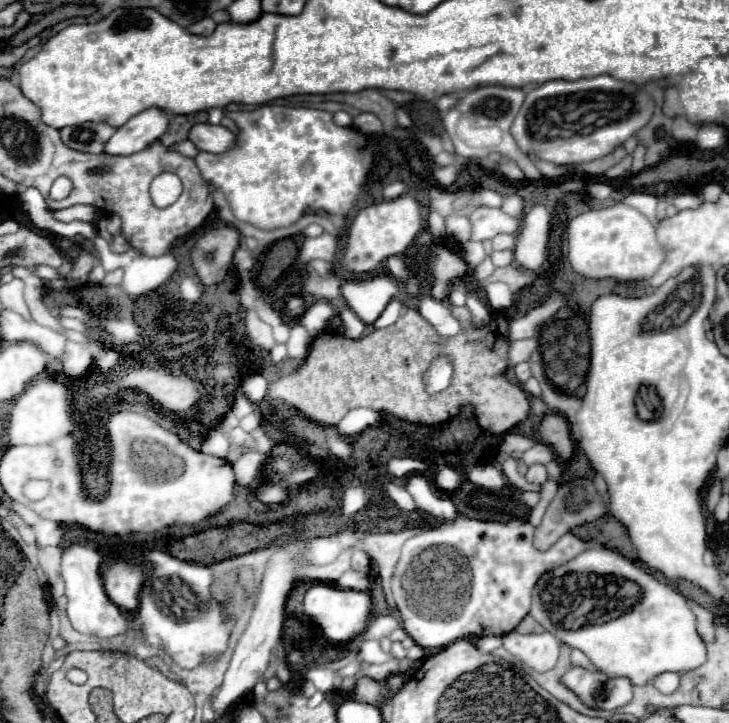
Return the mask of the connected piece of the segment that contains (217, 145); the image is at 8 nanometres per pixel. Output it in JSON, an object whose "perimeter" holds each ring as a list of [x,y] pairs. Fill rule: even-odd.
{"perimeter":[[[196,124],[190,130],[190,140],[204,152],[224,154],[236,146],[238,136],[222,124]]]}

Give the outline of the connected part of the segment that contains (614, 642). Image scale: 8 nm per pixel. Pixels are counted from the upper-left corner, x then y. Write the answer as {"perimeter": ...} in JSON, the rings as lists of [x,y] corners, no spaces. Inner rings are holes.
{"perimeter":[[[590,548],[580,556],[576,556],[574,560],[556,568],[554,574],[546,574],[546,578],[542,578],[534,588],[534,602],[530,616],[538,620],[548,632],[552,632],[564,644],[582,650],[602,674],[606,674],[608,678],[624,676],[634,686],[646,686],[658,674],[668,670],[670,672],[694,670],[702,666],[708,658],[706,644],[696,630],[696,616],[690,608],[690,602],[674,588],[658,582],[652,574],[646,574],[640,566],[636,566],[634,562],[622,558],[618,552],[608,548]],[[576,574],[612,576],[616,582],[630,580],[640,588],[640,598],[628,612],[622,612],[622,616],[614,620],[614,628],[598,628],[598,624],[580,624],[580,620],[576,620],[578,614],[572,616],[572,612],[576,612],[576,608],[582,608],[580,602],[586,596],[580,590],[582,584],[580,578],[576,580]],[[564,576],[570,578],[562,584]],[[550,586],[554,588],[562,586],[564,600],[560,598],[558,592],[552,592],[552,598],[544,600],[544,590],[548,590]]]}

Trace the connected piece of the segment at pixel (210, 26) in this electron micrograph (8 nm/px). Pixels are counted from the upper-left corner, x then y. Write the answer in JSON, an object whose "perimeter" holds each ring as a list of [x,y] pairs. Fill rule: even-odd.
{"perimeter":[[[202,18],[200,22],[192,24],[188,28],[192,34],[198,34],[198,36],[210,36],[214,30],[216,30],[216,22],[212,18]]]}

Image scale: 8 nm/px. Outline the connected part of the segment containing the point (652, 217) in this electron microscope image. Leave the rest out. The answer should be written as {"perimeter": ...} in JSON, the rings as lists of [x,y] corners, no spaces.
{"perimeter":[[[634,192],[634,194],[628,194],[624,198],[626,204],[638,208],[654,226],[658,226],[658,218],[656,218],[656,196],[652,194],[644,194],[644,192]]]}

